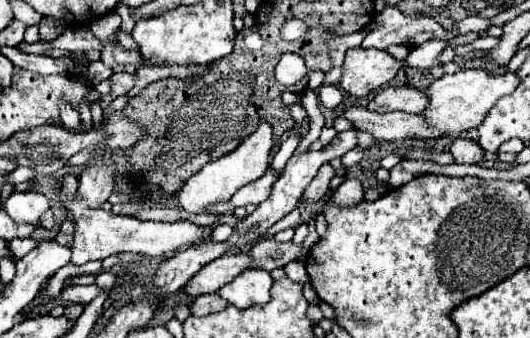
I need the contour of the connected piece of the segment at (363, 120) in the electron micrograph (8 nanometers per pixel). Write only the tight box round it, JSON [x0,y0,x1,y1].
[344,107,440,141]

